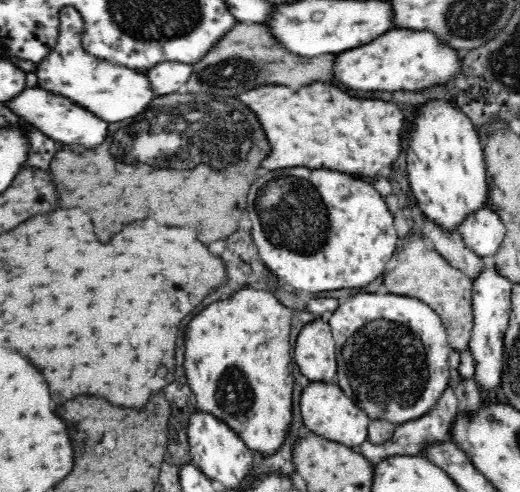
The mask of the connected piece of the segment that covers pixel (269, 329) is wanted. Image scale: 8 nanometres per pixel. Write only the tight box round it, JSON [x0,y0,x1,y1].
[186,288,292,456]

